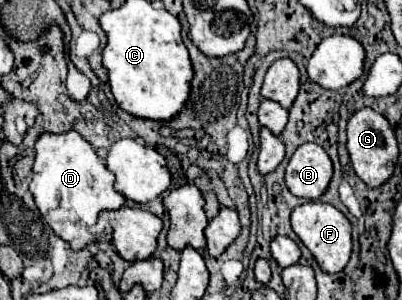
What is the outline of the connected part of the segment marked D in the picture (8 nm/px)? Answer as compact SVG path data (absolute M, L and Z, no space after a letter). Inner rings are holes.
M71 129L65 133L43 133L35 143L35 151L37 151L37 157L33 163L33 181L29 185L29 189L35 197L35 203L43 215L43 219L47 221L47 225L55 231L55 235L65 239L73 251L79 251L95 241L95 235L91 235L87 229L89 229L89 225L95 225L97 215L103 209L123 207L125 197L113 187L115 175L107 169L105 161L95 153L91 143L83 135L79 135L77 131Z

